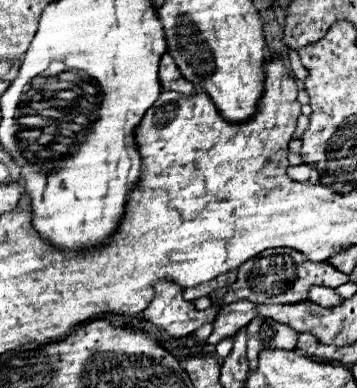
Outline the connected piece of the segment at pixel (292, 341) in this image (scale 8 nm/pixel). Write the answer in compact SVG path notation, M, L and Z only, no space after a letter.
M254 318L248 324L248 362L250 368L256 368L256 360L258 360L258 352L262 348L284 348L284 350L292 350L296 346L296 332L286 326L280 324L272 318Z

